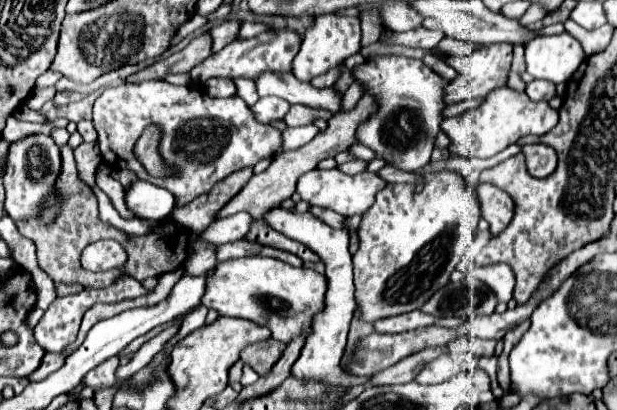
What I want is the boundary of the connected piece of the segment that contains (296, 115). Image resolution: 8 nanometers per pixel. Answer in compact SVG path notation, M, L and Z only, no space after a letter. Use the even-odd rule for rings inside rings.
M292 105L290 111L286 113L284 121L286 121L288 127L298 127L298 125L310 125L316 119L328 121L330 117L332 115L326 109L312 109L312 107L306 107L306 105Z

